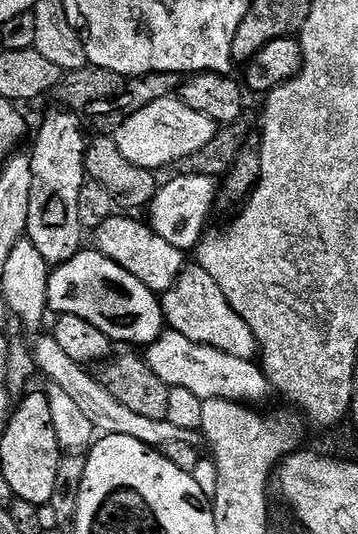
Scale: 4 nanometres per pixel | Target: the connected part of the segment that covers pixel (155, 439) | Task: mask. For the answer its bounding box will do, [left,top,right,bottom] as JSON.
[34,334,201,450]

